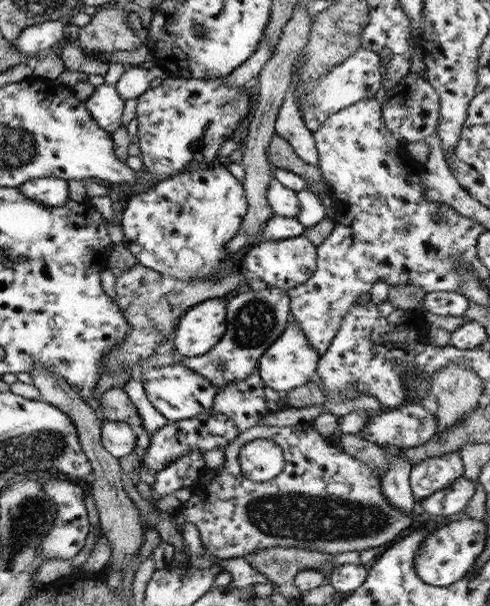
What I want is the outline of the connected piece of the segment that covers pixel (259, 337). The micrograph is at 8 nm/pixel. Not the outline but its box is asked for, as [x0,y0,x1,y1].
[180,287,291,387]

